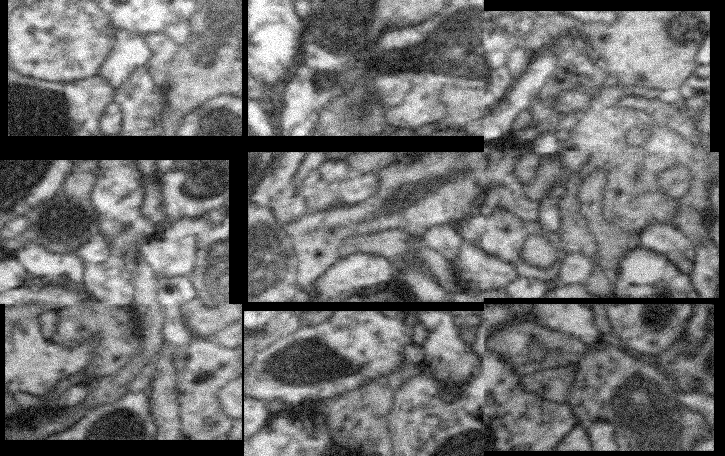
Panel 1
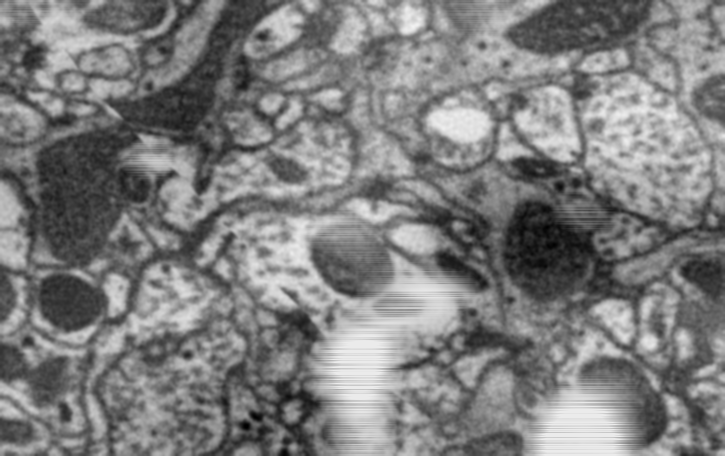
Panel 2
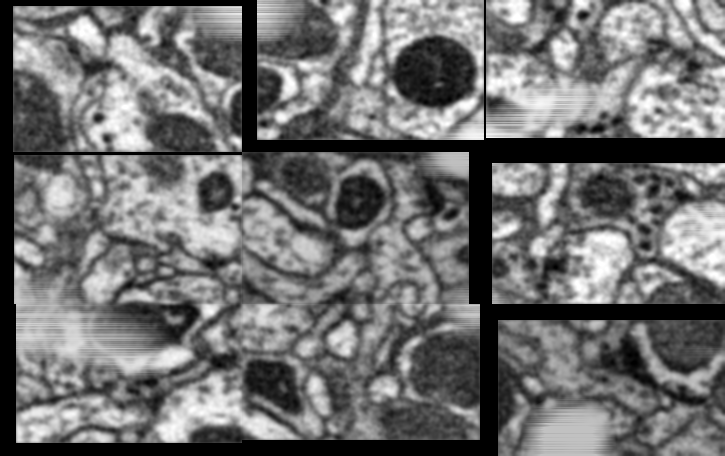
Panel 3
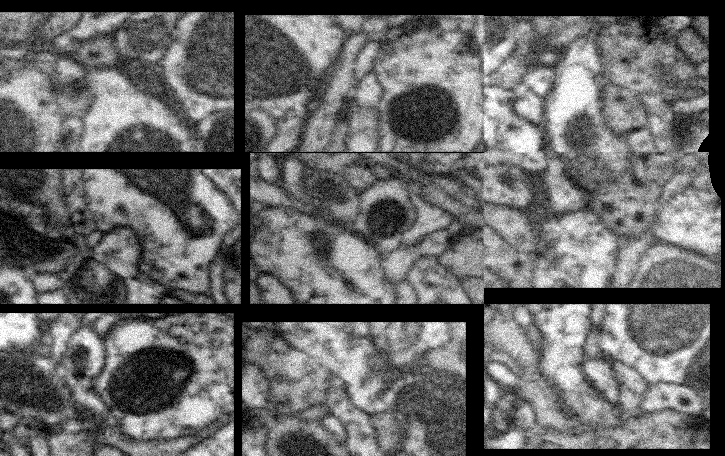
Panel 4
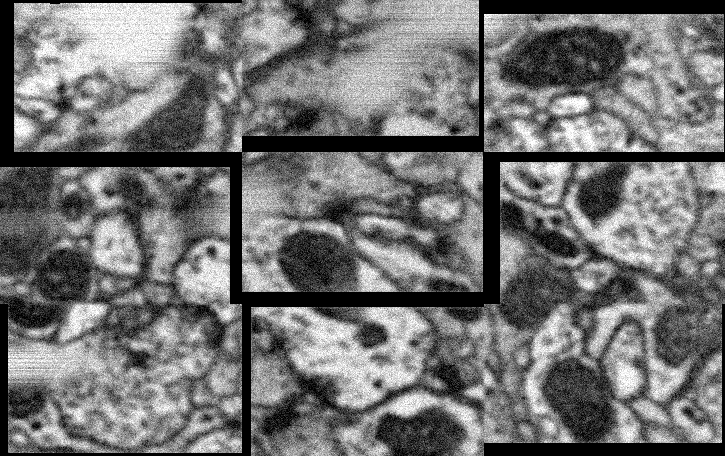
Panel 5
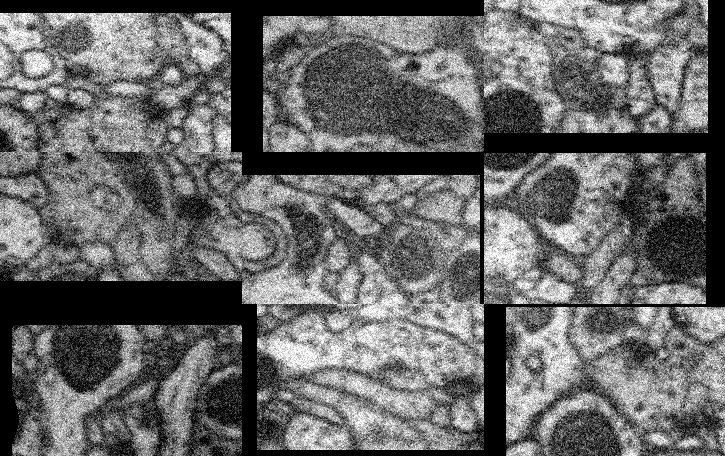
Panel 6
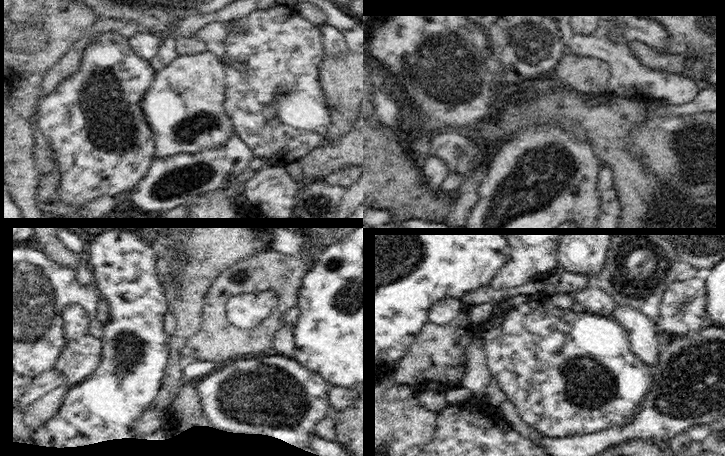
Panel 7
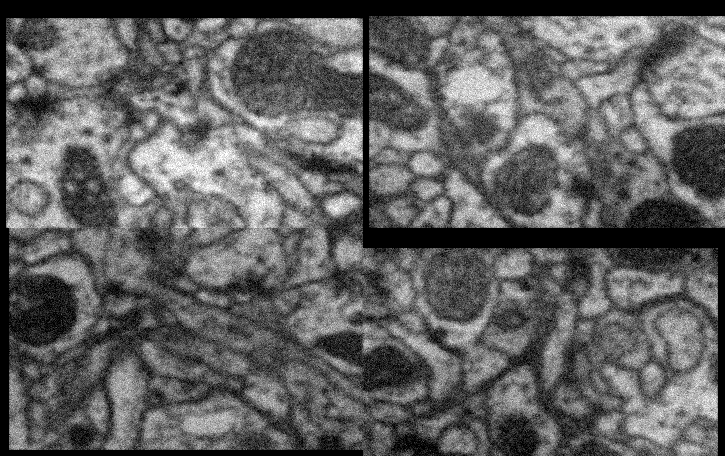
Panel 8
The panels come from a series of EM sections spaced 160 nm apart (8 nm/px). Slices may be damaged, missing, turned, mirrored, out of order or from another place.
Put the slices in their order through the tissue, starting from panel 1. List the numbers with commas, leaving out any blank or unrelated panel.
1, 8, 6, 3, 4, 7, 5, 2

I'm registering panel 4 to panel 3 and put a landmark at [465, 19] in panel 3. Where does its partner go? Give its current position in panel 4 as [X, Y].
[456, 59]

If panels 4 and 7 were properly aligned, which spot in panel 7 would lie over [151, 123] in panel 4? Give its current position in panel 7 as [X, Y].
[527, 137]

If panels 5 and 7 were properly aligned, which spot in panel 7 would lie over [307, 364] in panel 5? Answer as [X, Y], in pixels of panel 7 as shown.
[406, 343]

